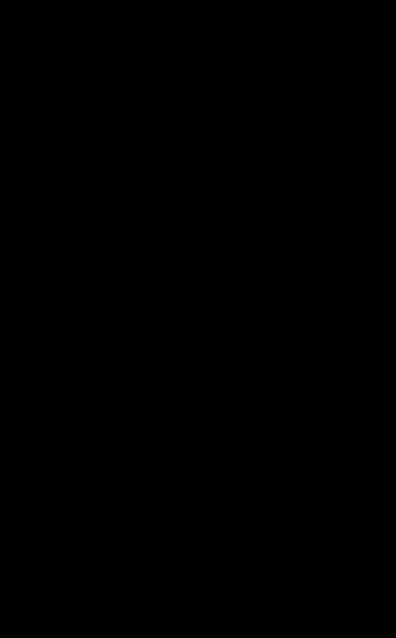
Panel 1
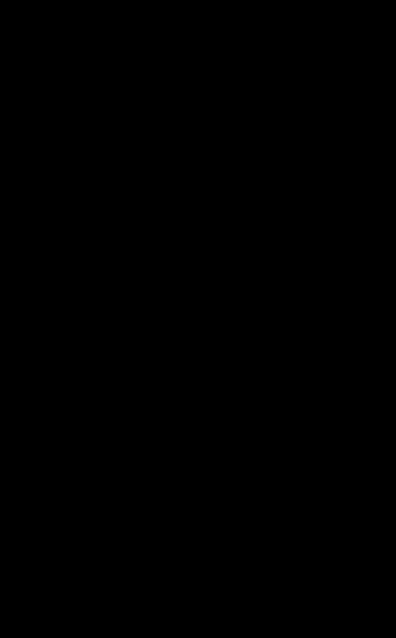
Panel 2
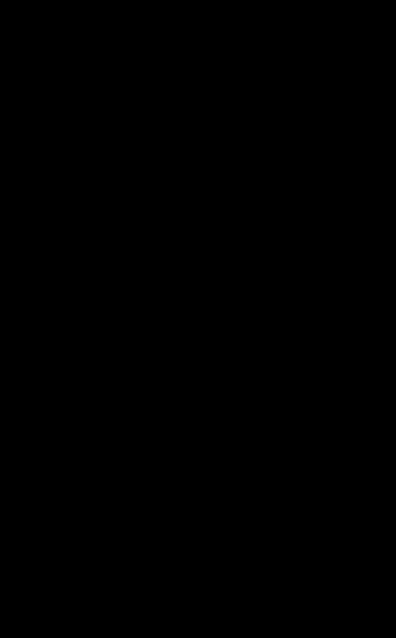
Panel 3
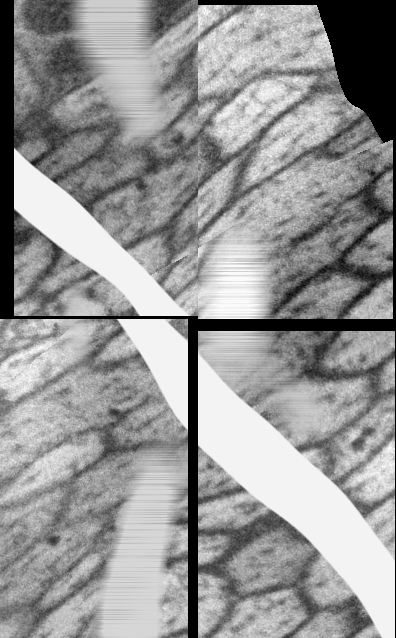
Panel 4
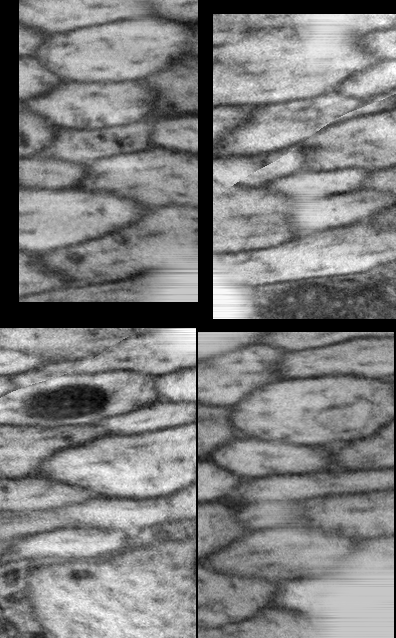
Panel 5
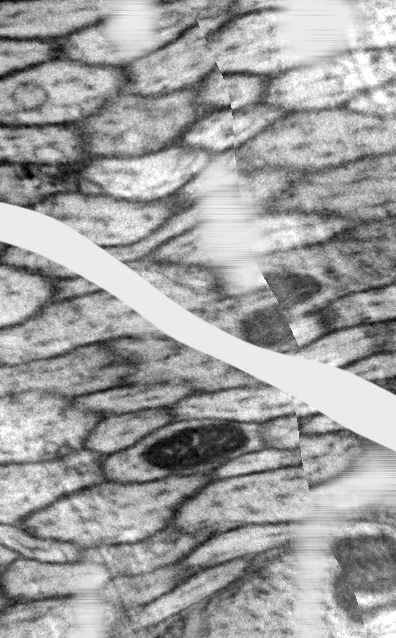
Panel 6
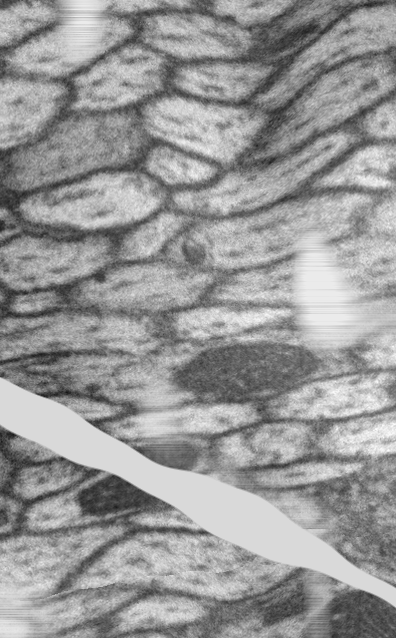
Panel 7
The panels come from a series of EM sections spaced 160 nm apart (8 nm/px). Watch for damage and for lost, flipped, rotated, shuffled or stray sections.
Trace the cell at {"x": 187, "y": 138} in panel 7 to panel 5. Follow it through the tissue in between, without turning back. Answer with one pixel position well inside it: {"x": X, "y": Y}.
{"x": 312, "y": 410}

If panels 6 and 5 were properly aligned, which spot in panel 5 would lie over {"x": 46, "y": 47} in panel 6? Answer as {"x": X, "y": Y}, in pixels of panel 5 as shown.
{"x": 82, "y": 6}

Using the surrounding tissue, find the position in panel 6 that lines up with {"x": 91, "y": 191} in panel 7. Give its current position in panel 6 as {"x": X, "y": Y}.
{"x": 104, "y": 167}

